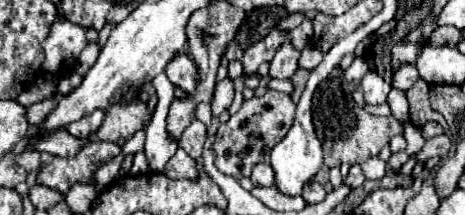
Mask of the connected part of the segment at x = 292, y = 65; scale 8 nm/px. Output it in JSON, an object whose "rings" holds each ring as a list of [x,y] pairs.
{"rings":[[[283,42],[281,48],[277,50],[277,54],[273,56],[273,60],[269,62],[271,64],[269,76],[279,78],[279,80],[291,78],[299,70],[299,56],[301,56],[301,52],[295,50],[291,46],[291,42]]]}

